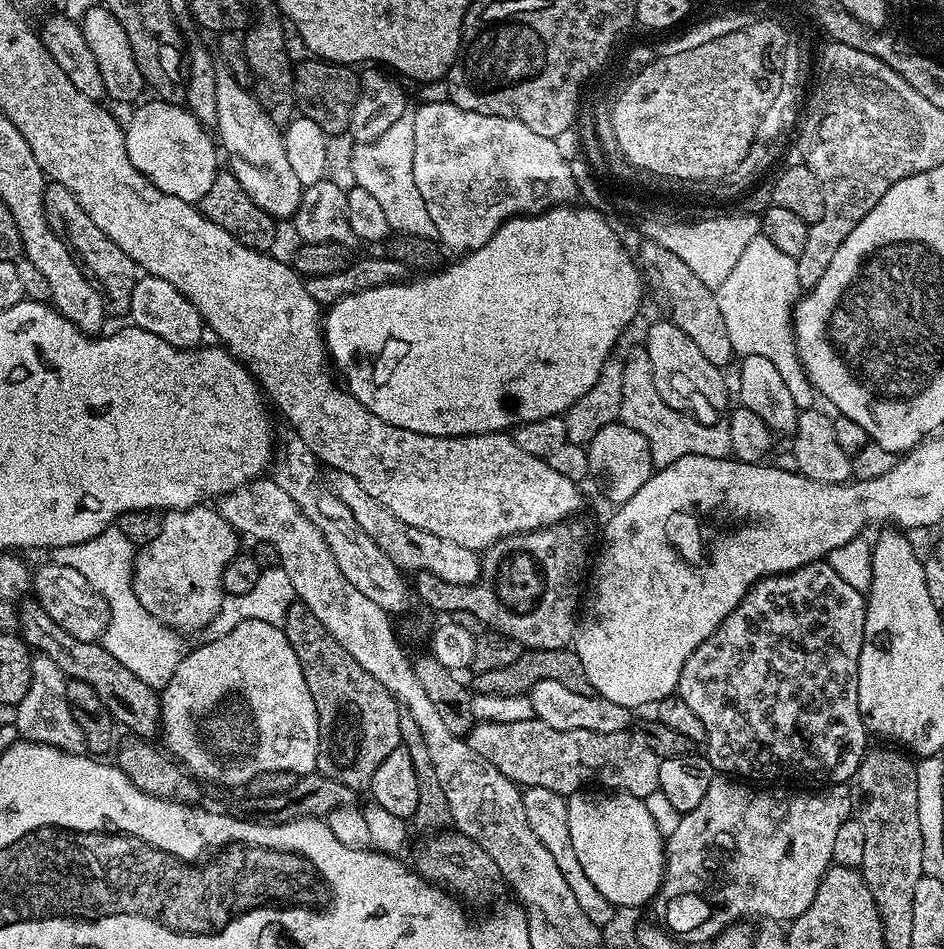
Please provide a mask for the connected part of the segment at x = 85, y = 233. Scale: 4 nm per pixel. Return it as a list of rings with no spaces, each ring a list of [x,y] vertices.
[[[54,183],[47,185],[44,194],[44,214],[54,234],[64,240],[71,249],[84,275],[106,298],[107,307],[111,311],[113,308],[114,311],[121,312],[121,314],[127,313],[130,296],[138,279],[138,269],[126,254],[126,250],[122,250],[122,246],[114,246],[114,242],[110,242],[110,238],[106,238],[106,234],[102,234],[102,230],[94,226],[90,214],[82,210],[78,198],[74,198],[74,194],[66,190],[66,186]]]

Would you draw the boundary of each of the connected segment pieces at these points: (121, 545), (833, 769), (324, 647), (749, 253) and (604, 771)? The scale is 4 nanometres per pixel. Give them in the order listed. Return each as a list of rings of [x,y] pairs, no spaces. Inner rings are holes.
[[[113,526],[102,530],[88,542],[78,542],[74,546],[62,546],[51,549],[51,563],[70,566],[82,574],[94,586],[96,593],[103,598],[108,607],[108,625],[102,637],[102,643],[130,674],[142,678],[146,686],[162,690],[168,682],[174,670],[178,666],[181,656],[186,651],[185,637],[172,628],[166,627],[142,602],[138,602],[138,594],[132,589],[132,562],[134,559],[134,547],[122,531]]]
[[[815,560],[812,564],[806,564],[793,572],[784,572],[780,576],[765,576],[752,585],[740,605],[720,623],[714,634],[710,634],[710,638],[706,638],[706,642],[702,642],[702,646],[698,646],[698,650],[686,658],[686,666],[682,666],[676,687],[682,702],[686,702],[686,706],[698,714],[702,726],[706,726],[706,755],[717,773],[732,778],[747,778],[749,781],[780,780],[783,776],[793,776],[796,780],[821,780],[819,783],[824,786],[842,784],[855,777],[864,753],[870,748],[870,733],[864,727],[858,706],[858,654],[862,654],[867,609],[865,593],[854,590],[854,586],[850,586],[824,560]]]
[[[294,602],[282,625],[286,638],[296,655],[296,666],[302,670],[314,710],[318,714],[318,754],[316,771],[334,782],[353,790],[367,789],[374,778],[374,770],[395,748],[401,747],[400,721],[402,709],[388,693],[310,614],[305,604]]]
[[[758,235],[752,239],[750,246],[746,246],[726,282],[722,282],[722,286],[714,291],[718,311],[726,321],[726,334],[730,334],[733,353],[740,358],[754,354],[770,358],[790,389],[797,409],[817,407],[818,393],[808,383],[808,373],[800,365],[800,355],[796,352],[794,309],[802,295],[796,257],[782,254],[782,250],[778,250],[770,238]]]
[[[538,719],[516,722],[479,721],[473,723],[466,737],[470,750],[486,758],[490,766],[498,766],[506,778],[524,788],[554,790],[569,797],[591,780],[601,780],[608,790],[623,790],[646,798],[660,786],[660,756],[650,750],[643,731],[629,730],[614,734],[598,734],[590,730],[554,730]]]

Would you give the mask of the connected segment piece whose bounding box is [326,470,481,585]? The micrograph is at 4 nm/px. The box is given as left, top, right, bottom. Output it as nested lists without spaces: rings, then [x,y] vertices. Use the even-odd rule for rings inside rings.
[[[329,471],[326,483],[338,502],[342,502],[342,506],[347,506],[350,514],[354,514],[358,526],[362,526],[362,530],[374,538],[378,550],[382,550],[382,554],[386,554],[386,558],[390,558],[390,562],[394,562],[394,566],[398,566],[401,572],[429,572],[451,584],[463,585],[474,584],[480,577],[481,553],[477,549],[458,546],[458,542],[450,542],[450,538],[438,538],[438,534],[430,534],[402,522],[393,512],[386,510],[382,502],[370,498],[370,494],[366,494],[366,489],[362,487],[362,482],[350,474]]]

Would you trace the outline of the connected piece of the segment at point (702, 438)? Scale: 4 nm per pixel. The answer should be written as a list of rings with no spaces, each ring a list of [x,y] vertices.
[[[636,346],[624,360],[622,374],[622,410],[619,423],[630,426],[642,434],[644,443],[650,446],[652,462],[656,468],[665,468],[670,462],[687,456],[725,458],[731,453],[727,423],[699,424],[691,416],[666,406],[654,386],[654,374],[650,370],[650,358],[643,347]]]

